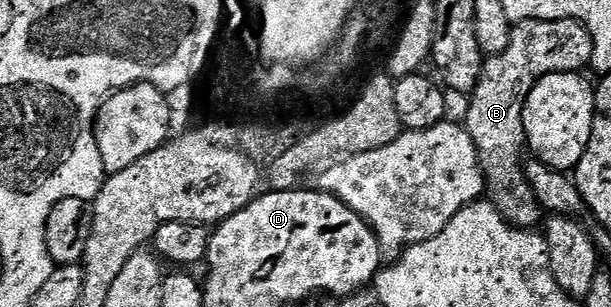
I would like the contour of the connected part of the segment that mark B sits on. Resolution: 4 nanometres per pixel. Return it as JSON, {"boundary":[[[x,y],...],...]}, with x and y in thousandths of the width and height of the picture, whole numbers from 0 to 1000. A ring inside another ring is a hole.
{"boundary":[[[943,65],[843,72],[835,91],[831,147],[818,176],[800,182],[791,202],[782,270],[766,309],[769,352],[759,410],[776,463],[789,577],[795,586],[794,645],[843,746],[879,743],[890,713],[890,684],[861,583],[854,518],[854,489],[859,495],[864,479],[854,417],[854,358],[864,303],[905,231],[951,235],[951,218],[964,208],[969,173],[966,114]]]}

